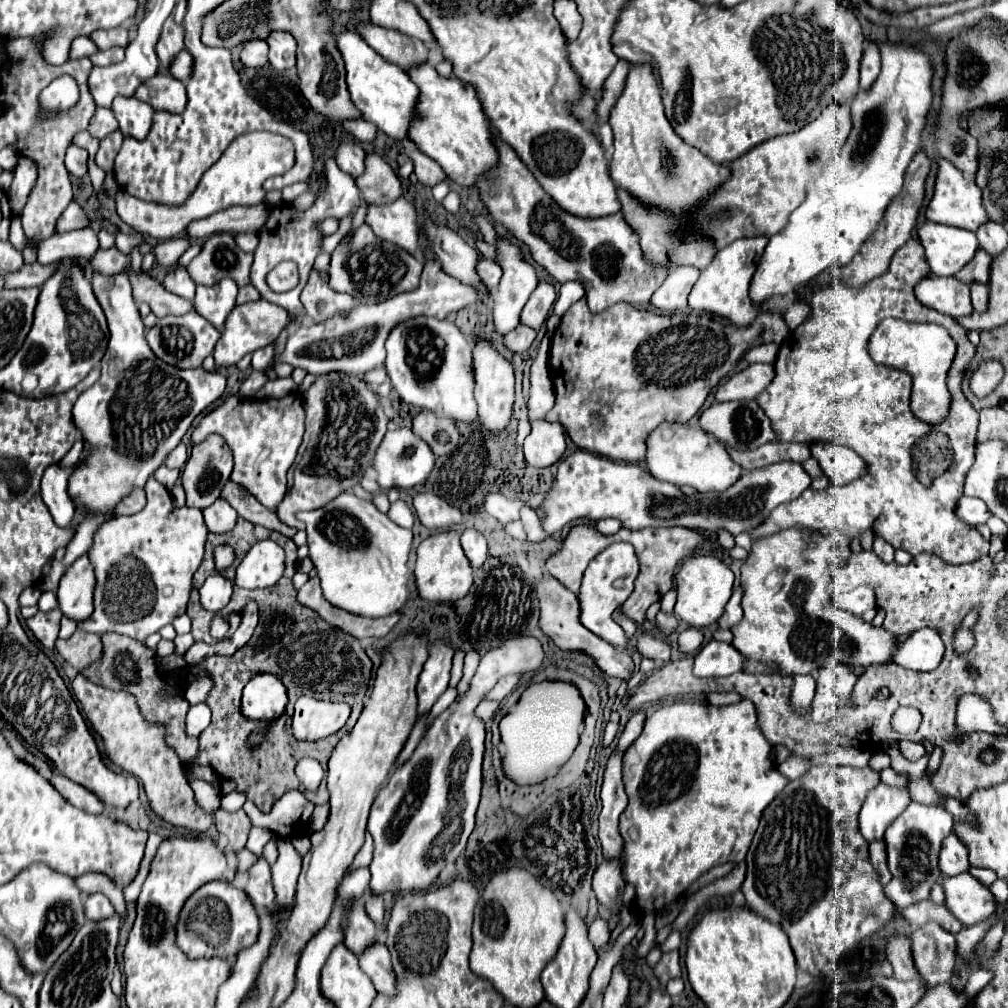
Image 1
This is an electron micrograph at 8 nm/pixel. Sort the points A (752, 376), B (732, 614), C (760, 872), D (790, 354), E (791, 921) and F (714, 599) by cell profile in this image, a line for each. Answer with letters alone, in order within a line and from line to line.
A
B
C E
D
F

